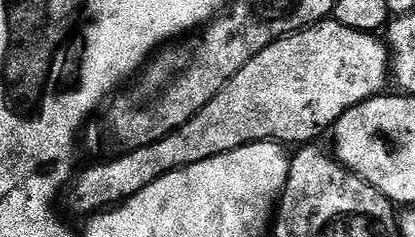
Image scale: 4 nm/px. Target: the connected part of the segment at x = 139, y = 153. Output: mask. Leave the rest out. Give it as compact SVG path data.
M323 19L322 22L314 24L313 27L305 27L303 31L297 31L295 35L286 35L282 39L276 40L272 45L268 45L268 49L264 49L260 53L256 53L256 57L252 57L252 61L248 61L248 65L244 65L244 69L240 69L240 73L236 73L236 77L232 77L220 89L220 93L216 97L212 97L212 101L208 101L208 105L204 105L204 109L200 109L200 113L196 113L196 117L192 117L184 125L180 125L180 129L176 129L172 133L168 133L160 141L149 143L143 147L136 147L127 150L126 155L122 155L119 159L110 159L107 163L94 163L91 167L86 167L77 172L71 178L68 186L64 191L64 203L66 199L66 207L74 215L93 216L95 213L101 212L103 209L113 208L115 205L131 199L136 193L140 193L140 189L144 189L148 185L152 185L152 181L156 181L160 177L164 177L169 171L175 171L181 167L188 165L196 165L196 161L208 161L208 157L220 157L220 153L228 153L232 149L240 149L244 145L252 145L253 143L276 142L283 145L310 145L315 142L317 135L322 135L331 130L334 124L338 122L338 118L345 111L358 107L364 101L374 99L378 95L383 94L387 90L386 82L389 84L392 79L392 60L390 58L389 46L377 34L367 33L365 31L357 31L356 29L348 29L348 25L340 25L333 19Z

